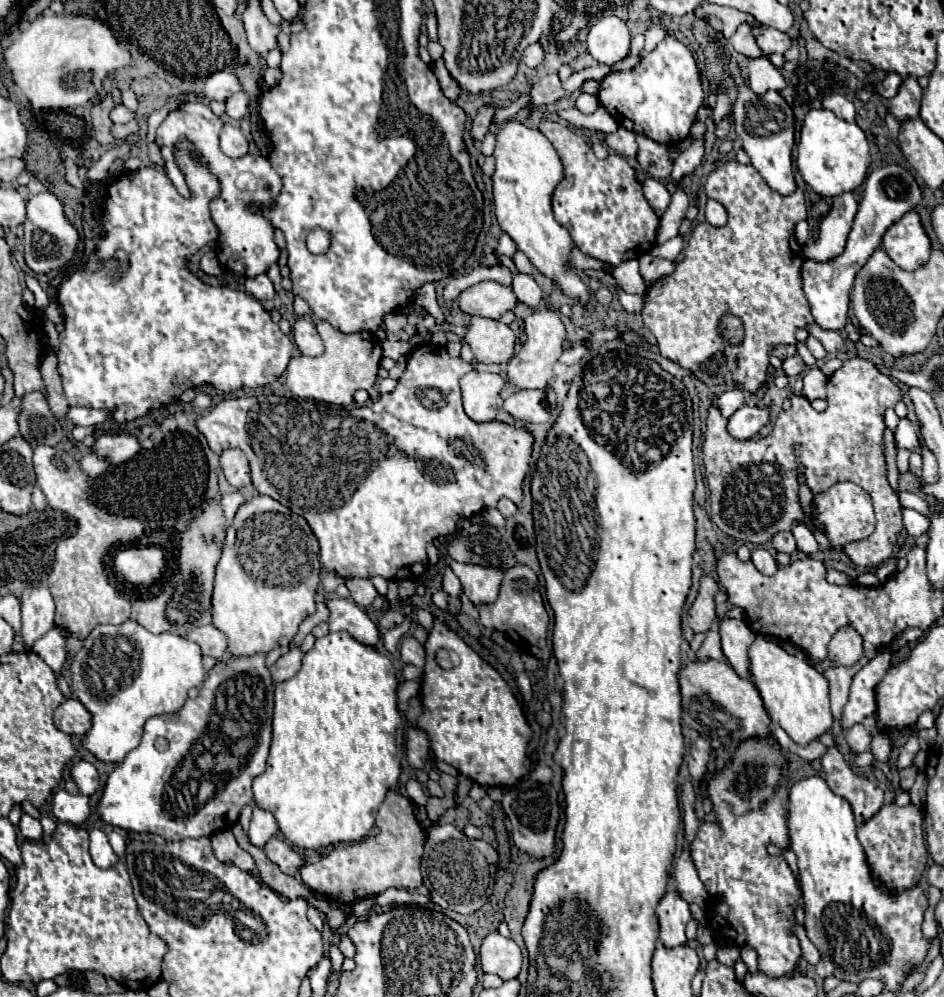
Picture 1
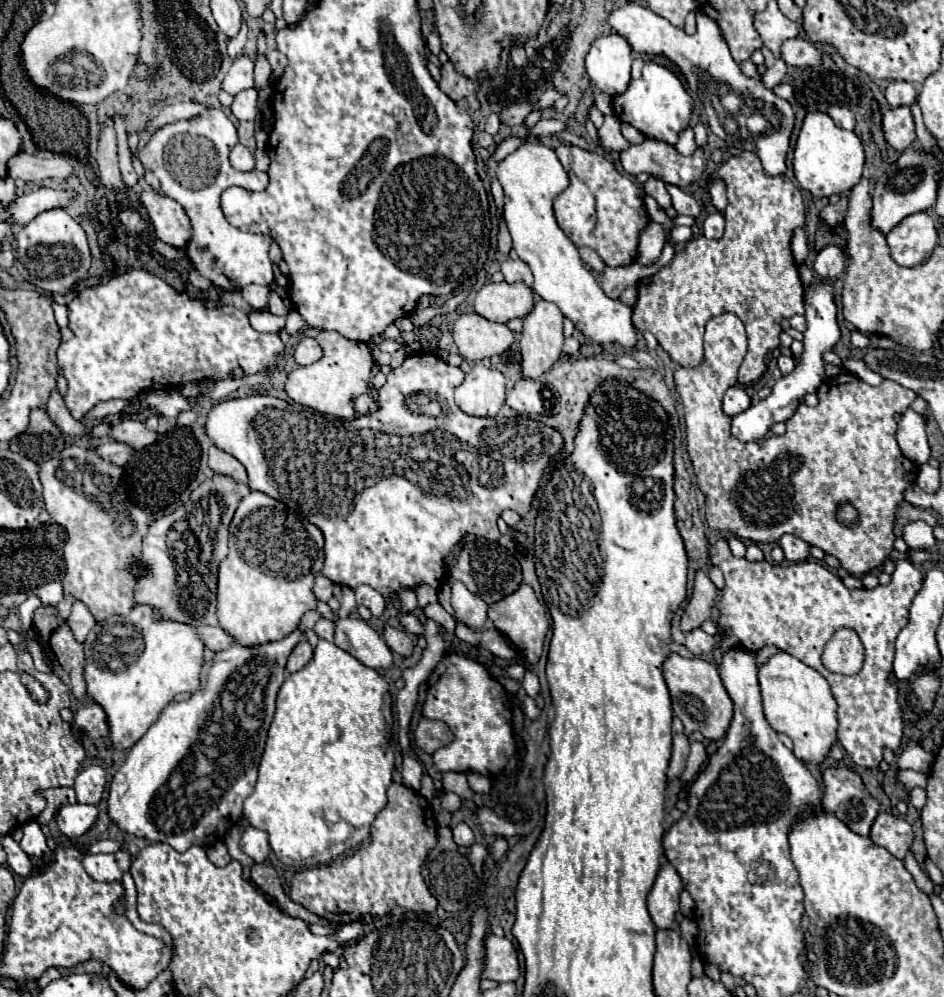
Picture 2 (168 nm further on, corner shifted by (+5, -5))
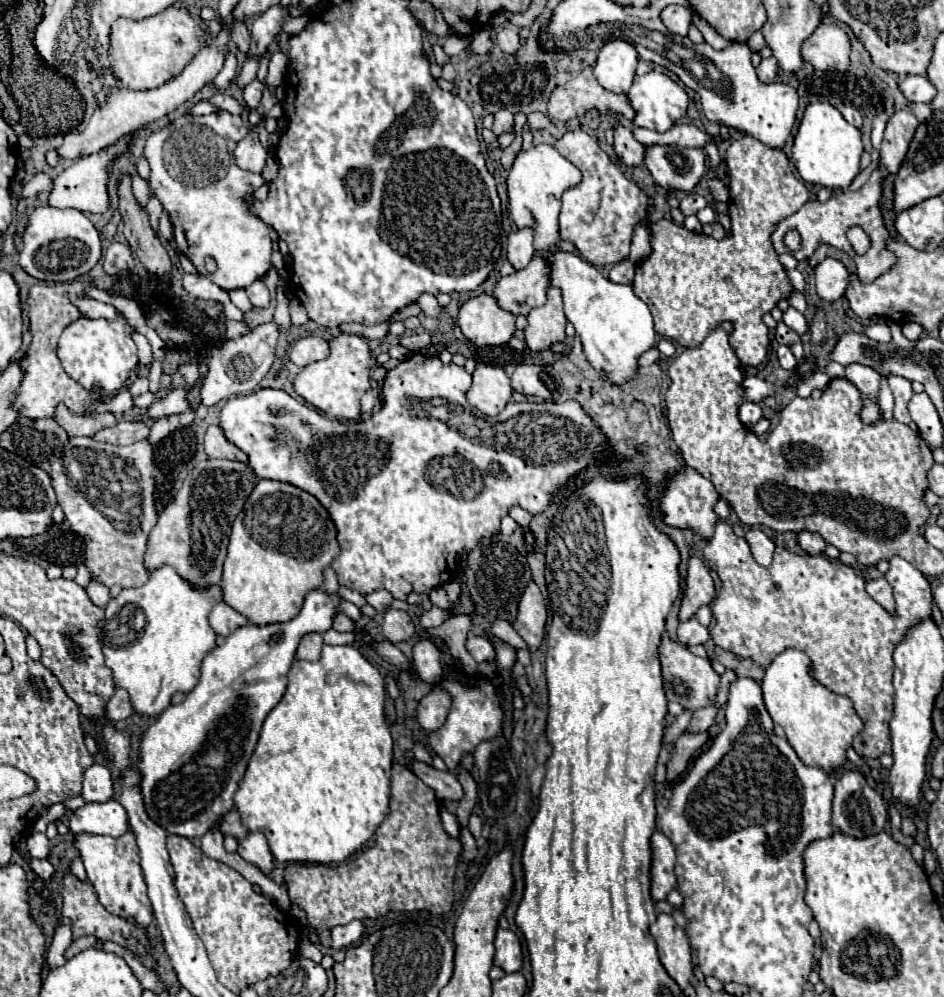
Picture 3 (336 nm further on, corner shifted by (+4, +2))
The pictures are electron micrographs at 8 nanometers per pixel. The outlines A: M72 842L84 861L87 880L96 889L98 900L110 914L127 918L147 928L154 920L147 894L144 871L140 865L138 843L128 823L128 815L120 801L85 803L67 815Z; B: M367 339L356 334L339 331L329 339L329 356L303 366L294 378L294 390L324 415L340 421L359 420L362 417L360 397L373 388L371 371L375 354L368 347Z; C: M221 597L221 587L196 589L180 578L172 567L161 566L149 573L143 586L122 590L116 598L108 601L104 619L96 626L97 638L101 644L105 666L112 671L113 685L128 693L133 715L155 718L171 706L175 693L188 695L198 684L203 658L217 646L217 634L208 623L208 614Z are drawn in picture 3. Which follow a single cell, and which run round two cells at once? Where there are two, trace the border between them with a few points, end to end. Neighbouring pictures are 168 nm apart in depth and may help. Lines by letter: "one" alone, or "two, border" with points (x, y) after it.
A: two, border (129, 827), (116, 836), (80, 833), (73, 837)
B: one
C: one

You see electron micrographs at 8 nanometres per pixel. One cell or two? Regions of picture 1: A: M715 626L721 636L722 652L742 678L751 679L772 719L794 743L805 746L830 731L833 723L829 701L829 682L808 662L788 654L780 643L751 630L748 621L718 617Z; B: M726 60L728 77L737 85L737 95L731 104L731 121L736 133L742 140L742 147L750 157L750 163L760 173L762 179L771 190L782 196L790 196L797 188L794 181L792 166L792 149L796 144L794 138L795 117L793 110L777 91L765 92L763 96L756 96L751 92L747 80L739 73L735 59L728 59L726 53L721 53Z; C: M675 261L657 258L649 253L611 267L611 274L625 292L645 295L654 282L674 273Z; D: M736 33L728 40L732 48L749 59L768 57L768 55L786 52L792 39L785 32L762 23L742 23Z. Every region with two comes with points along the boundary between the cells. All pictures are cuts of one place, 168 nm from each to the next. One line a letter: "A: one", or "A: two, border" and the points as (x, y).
A: two, border (756, 633), (746, 653), (750, 678)
B: one
C: two, border (638, 259), (638, 273), (647, 288)
D: two, border (749, 25), (753, 40), (763, 56)

